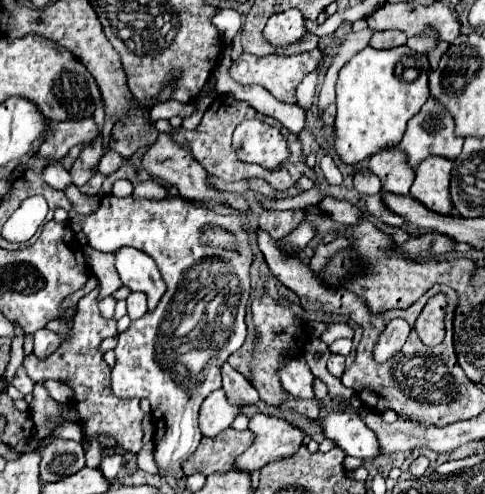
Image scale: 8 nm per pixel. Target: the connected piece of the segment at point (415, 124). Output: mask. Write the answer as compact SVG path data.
M428 97L428 103L424 103L424 107L420 109L420 113L416 113L416 115L408 121L404 139L400 141L398 149L406 151L408 163L410 163L412 167L418 167L420 161L424 161L426 157L432 157L432 155L458 157L460 151L462 151L462 143L464 143L464 137L458 137L458 135L454 133L454 119L452 119L452 115L448 113L448 109L446 109L444 105L440 105L440 103L436 103L432 97Z

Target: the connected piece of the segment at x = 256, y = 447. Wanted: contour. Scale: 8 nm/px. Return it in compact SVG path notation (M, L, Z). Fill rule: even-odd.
M262 413L250 419L248 429L252 431L254 441L234 463L234 469L244 473L254 473L272 461L292 457L304 437L298 427Z

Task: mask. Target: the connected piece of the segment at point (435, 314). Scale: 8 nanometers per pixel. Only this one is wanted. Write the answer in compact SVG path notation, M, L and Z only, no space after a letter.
M436 295L428 301L416 321L416 333L424 345L440 345L444 339L444 305L446 297Z

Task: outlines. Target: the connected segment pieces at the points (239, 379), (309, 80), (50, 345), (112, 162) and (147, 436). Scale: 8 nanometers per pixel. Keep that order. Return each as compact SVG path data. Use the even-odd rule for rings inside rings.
M228 363L222 367L222 389L226 391L228 403L246 407L258 403L258 391L250 385L250 381L240 375L236 369L232 369Z
M318 69L316 71L312 71L302 83L300 83L300 87L298 87L298 91L296 91L296 103L300 105L300 107L310 107L312 105L312 97L314 97L314 91L316 91L316 83L318 83Z
M40 329L34 333L34 349L33 352L40 359L44 359L54 353L60 347L60 339L56 333L48 331L48 329Z
M110 149L110 151L106 151L104 157L100 159L98 171L100 171L102 175L110 175L110 173L114 173L114 171L120 167L120 163L122 163L122 157L120 157L114 149Z
M146 415L144 417L144 449L140 451L138 455L138 467L150 475L160 475L164 477L166 473L160 473L156 463L154 463L154 457L152 457L152 435L154 435L154 429L152 429L152 423L150 423L150 417Z

